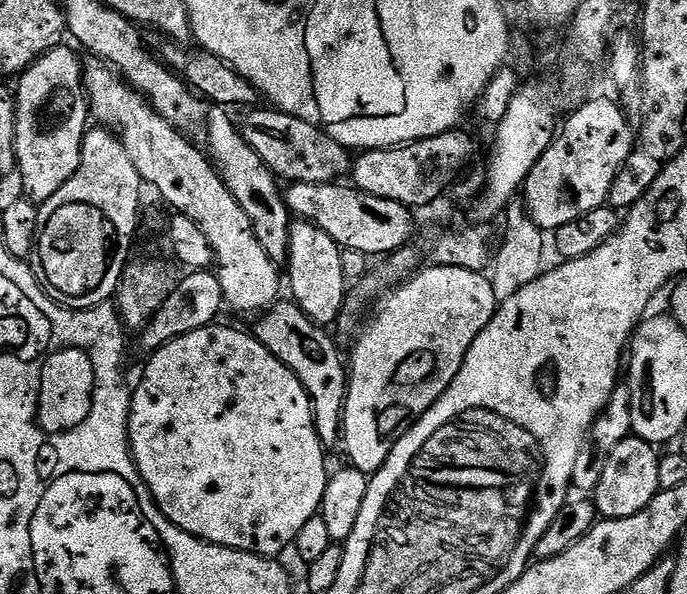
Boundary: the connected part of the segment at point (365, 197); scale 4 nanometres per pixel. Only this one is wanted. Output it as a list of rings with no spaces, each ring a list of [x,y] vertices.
[[[289,183],[284,201],[293,217],[310,221],[318,226],[318,230],[326,230],[326,234],[330,234],[330,238],[334,238],[334,242],[349,253],[361,252],[364,256],[384,258],[411,241],[408,239],[412,236],[413,209],[402,202],[378,198],[374,194],[366,194],[361,188],[345,184]]]

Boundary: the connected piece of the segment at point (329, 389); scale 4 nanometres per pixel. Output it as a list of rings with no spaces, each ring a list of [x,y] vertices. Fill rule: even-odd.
[[[277,302],[259,317],[254,329],[257,340],[295,374],[306,390],[312,407],[312,421],[320,443],[325,449],[337,447],[342,436],[344,399],[348,397],[348,368],[340,357],[336,344],[327,336],[325,329],[315,324],[295,302]]]

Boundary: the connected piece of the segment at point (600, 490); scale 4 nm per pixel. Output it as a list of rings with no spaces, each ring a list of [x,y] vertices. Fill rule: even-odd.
[[[634,434],[618,442],[618,446],[614,446],[614,450],[606,458],[602,482],[598,482],[594,493],[597,513],[606,520],[630,518],[630,514],[638,514],[638,510],[646,507],[661,489],[658,482],[659,465],[660,456],[657,449]]]

